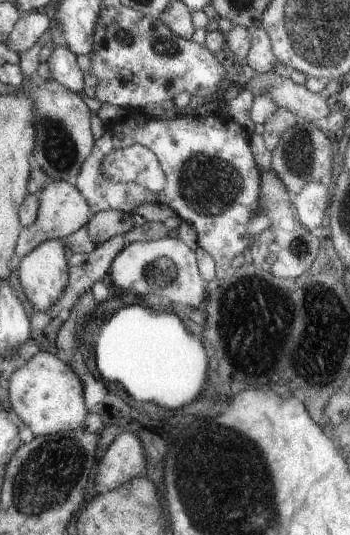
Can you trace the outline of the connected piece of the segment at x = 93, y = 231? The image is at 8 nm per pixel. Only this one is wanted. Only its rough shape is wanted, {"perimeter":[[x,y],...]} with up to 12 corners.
{"perimeter":[[113,209],[86,223],[97,245],[133,228],[132,214]]}

